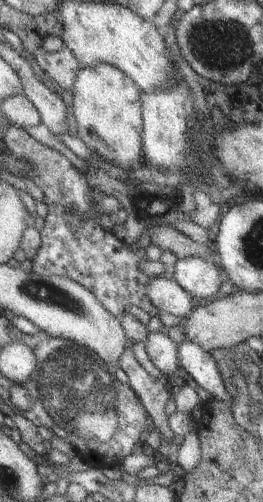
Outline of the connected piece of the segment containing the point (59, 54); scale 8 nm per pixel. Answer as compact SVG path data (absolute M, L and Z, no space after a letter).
M40 47L32 57L37 63L37 69L43 71L50 81L54 81L62 89L72 92L80 65L68 48L62 47L56 52L46 52L44 48Z

